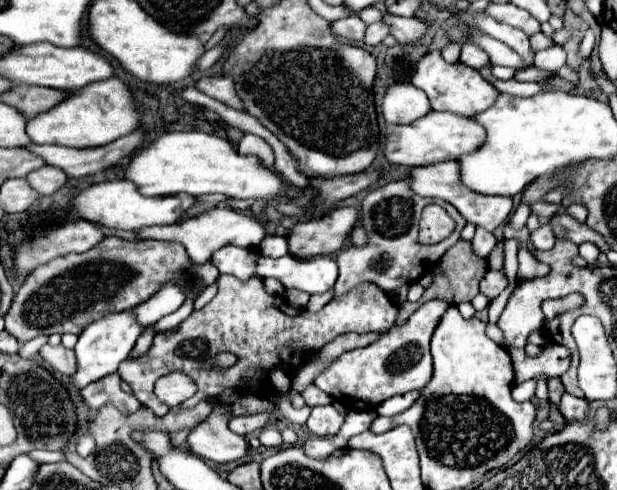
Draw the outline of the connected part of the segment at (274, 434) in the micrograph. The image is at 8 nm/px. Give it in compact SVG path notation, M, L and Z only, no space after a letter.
M267 427L261 429L259 431L259 441L265 447L281 447L283 445L283 437L281 437L279 429L267 429Z

